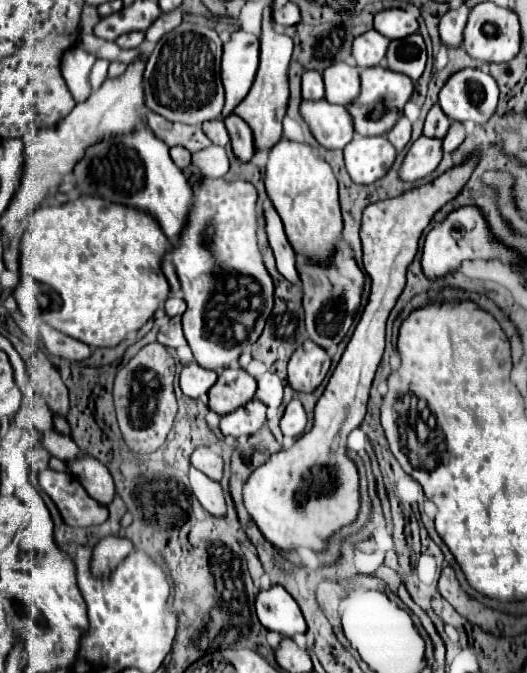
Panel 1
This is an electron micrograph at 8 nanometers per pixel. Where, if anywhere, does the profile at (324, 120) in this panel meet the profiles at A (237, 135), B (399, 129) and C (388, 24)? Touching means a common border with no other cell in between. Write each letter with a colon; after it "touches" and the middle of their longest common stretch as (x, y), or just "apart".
A: apart
B: apart
C: apart

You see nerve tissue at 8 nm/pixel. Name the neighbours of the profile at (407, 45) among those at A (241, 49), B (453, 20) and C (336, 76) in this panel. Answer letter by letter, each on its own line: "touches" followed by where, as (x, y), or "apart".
A: apart
B: apart
C: apart

